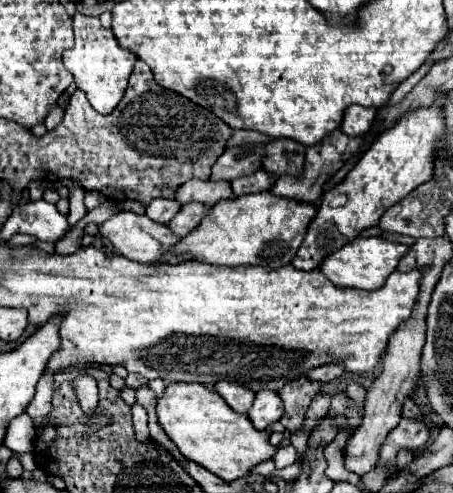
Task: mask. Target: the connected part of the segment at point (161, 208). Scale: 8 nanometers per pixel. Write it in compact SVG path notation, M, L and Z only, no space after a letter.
M155 198L149 208L147 208L147 216L155 222L161 224L169 224L169 220L177 214L177 210L181 210L181 202L177 200L165 200L165 198Z

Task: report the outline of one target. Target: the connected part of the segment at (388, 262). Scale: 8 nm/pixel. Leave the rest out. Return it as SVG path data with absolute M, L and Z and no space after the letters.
M355 238L355 242L343 246L341 250L333 252L329 258L323 260L321 272L337 286L361 288L361 290L377 290L383 286L385 278L397 268L399 260L409 252L409 246L397 244L385 238Z

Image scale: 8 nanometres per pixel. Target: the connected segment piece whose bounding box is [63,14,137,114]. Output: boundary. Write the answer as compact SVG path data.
M75 14L73 30L75 30L75 46L63 54L63 64L73 74L77 88L81 88L87 94L89 104L97 112L109 114L117 108L119 100L127 90L127 82L137 62L137 56L129 50L123 50L117 44L113 32L99 26L99 18Z

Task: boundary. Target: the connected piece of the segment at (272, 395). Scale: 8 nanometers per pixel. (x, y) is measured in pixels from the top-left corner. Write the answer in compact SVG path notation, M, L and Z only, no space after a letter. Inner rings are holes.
M261 390L255 396L255 402L249 410L249 418L257 430L265 430L283 416L283 402L277 392Z

